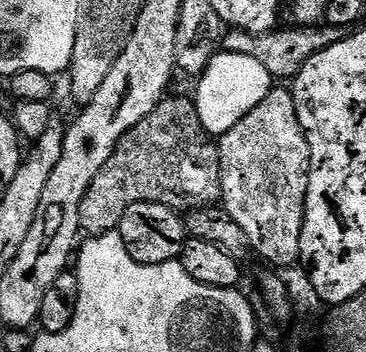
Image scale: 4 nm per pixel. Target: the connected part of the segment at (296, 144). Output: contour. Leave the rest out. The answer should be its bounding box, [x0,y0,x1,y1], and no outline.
[218,88,312,267]

